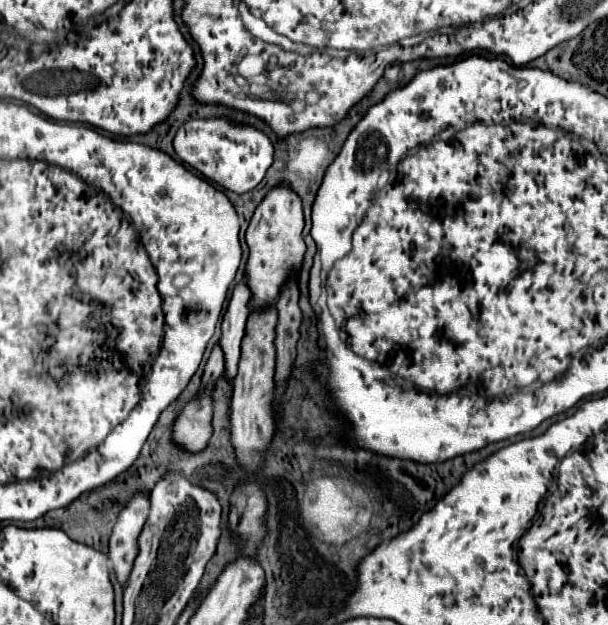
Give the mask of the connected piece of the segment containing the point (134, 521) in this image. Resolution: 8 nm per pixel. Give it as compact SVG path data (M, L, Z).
M136 494L128 506L120 512L118 522L114 526L112 538L110 538L110 552L108 558L112 560L112 566L116 570L118 582L124 586L128 580L128 574L132 570L132 562L138 554L136 538L142 532L142 526L148 516L150 496L148 494Z

